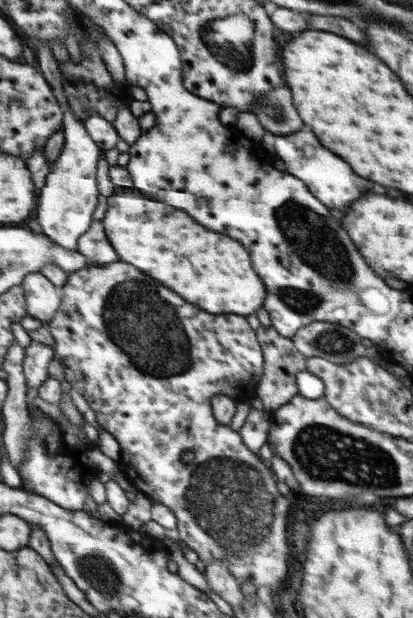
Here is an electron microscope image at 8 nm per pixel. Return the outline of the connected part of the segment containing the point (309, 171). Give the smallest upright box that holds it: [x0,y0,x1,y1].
[274,125,370,211]

